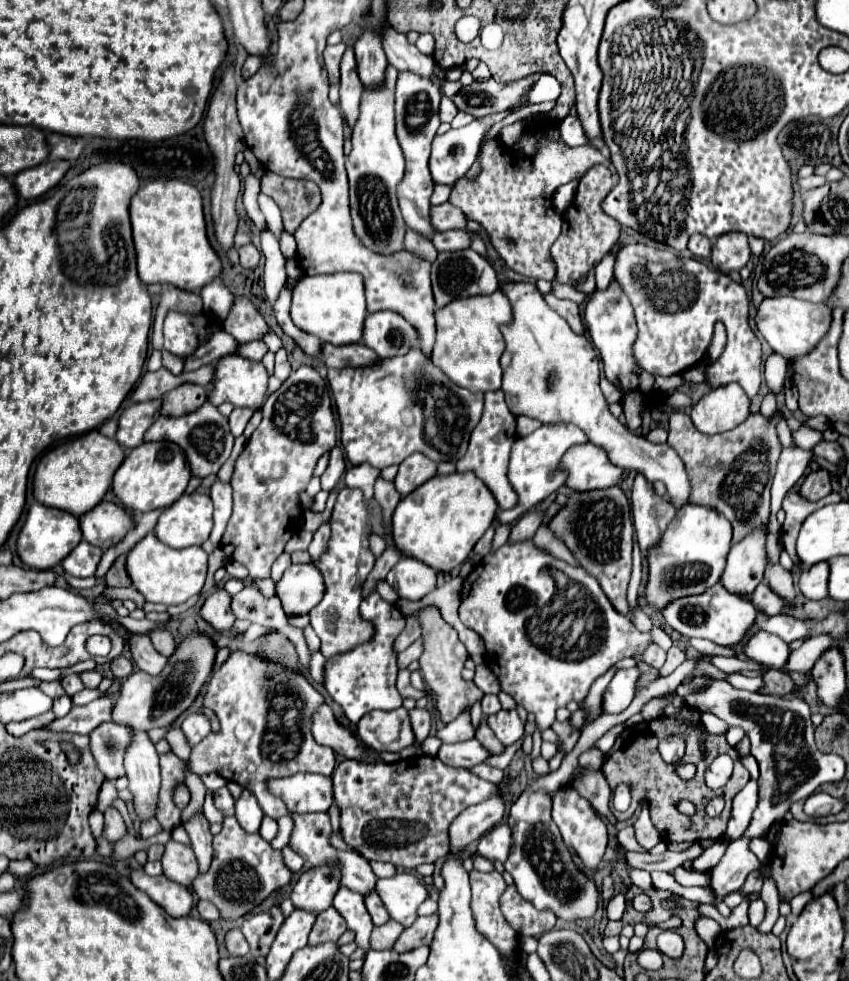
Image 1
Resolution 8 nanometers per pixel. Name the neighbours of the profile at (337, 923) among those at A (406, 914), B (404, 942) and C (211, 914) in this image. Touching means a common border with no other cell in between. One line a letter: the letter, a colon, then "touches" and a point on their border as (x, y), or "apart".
A: apart
B: apart
C: apart

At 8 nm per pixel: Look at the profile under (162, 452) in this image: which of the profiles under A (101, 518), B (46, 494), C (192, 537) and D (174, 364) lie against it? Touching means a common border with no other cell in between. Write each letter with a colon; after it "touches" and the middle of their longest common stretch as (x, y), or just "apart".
A: touches (124, 507)
B: touches (116, 469)
C: touches (174, 501)
D: apart

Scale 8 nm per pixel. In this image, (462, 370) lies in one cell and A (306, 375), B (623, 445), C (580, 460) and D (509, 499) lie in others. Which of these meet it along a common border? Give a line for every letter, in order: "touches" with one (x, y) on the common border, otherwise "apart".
A: apart
B: touches (502, 334)
C: apart
D: touches (492, 390)

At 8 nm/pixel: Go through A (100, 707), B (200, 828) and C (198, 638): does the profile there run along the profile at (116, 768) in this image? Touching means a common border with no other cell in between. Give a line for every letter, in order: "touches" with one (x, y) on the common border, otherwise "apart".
A: touches (99, 725)
B: apart
C: touches (120, 723)

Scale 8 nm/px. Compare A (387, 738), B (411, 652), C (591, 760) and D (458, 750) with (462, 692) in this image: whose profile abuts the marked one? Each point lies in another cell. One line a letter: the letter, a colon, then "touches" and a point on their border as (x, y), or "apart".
A: apart
B: touches (423, 648)
C: apart
D: apart

